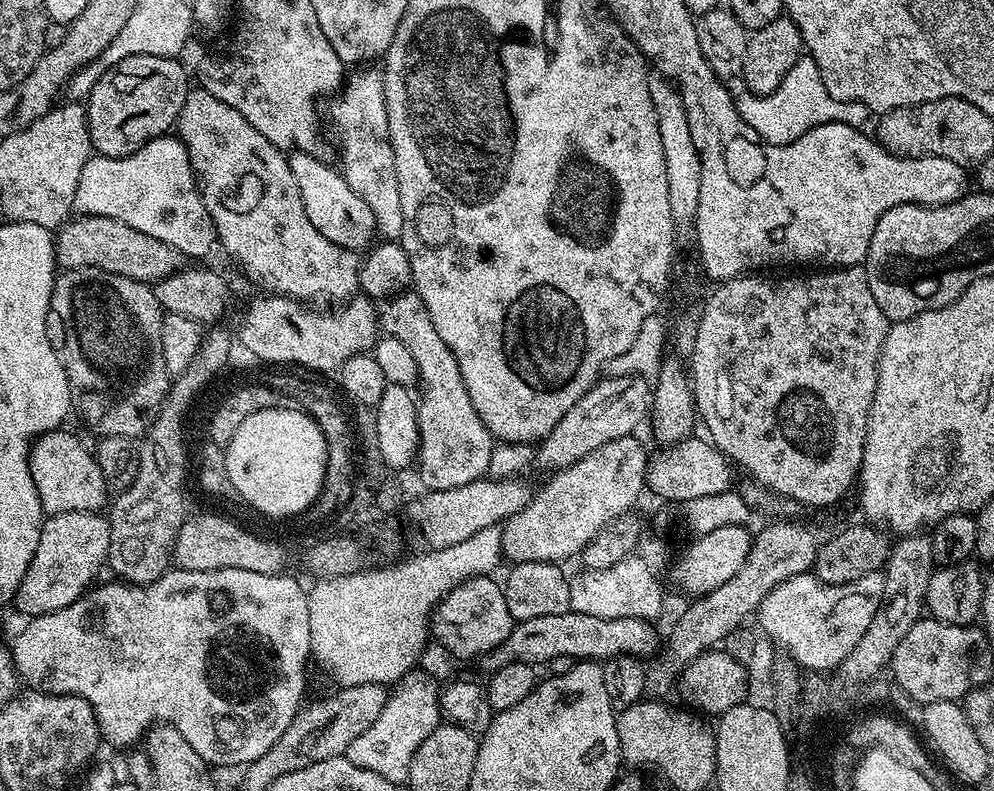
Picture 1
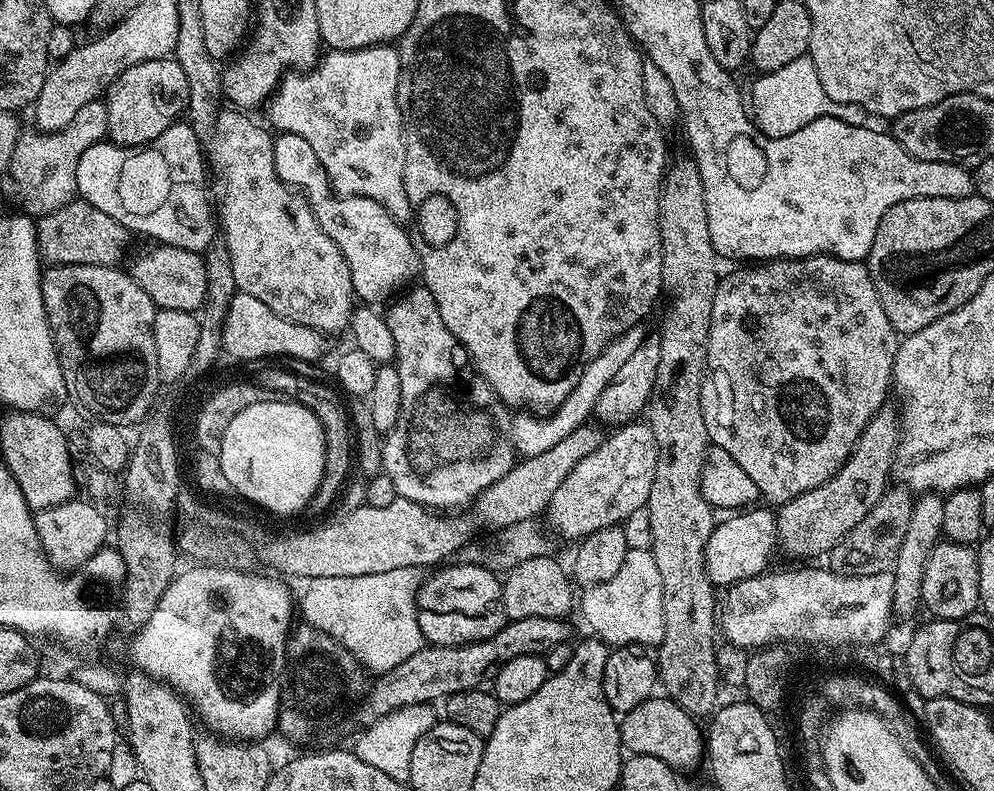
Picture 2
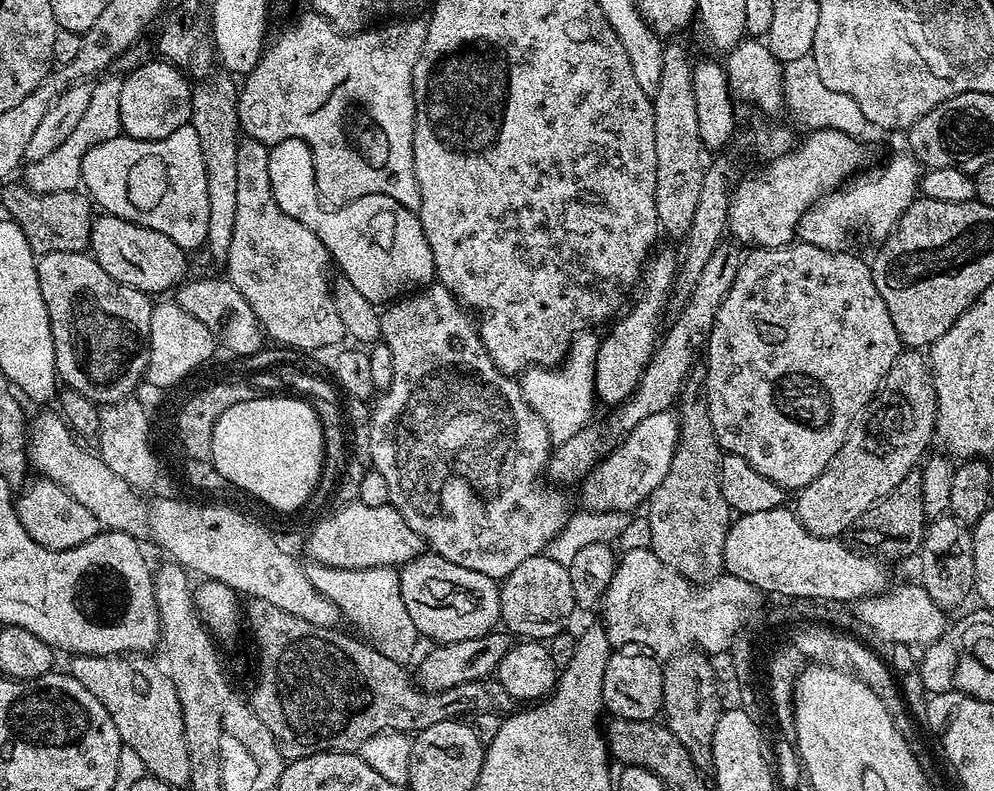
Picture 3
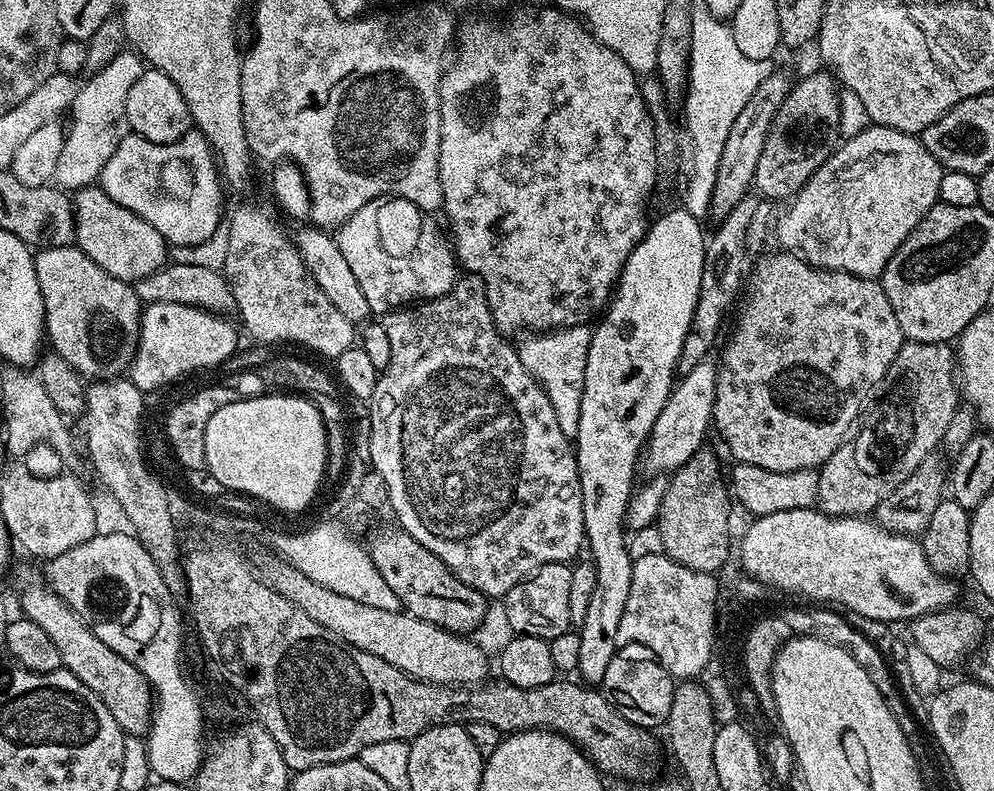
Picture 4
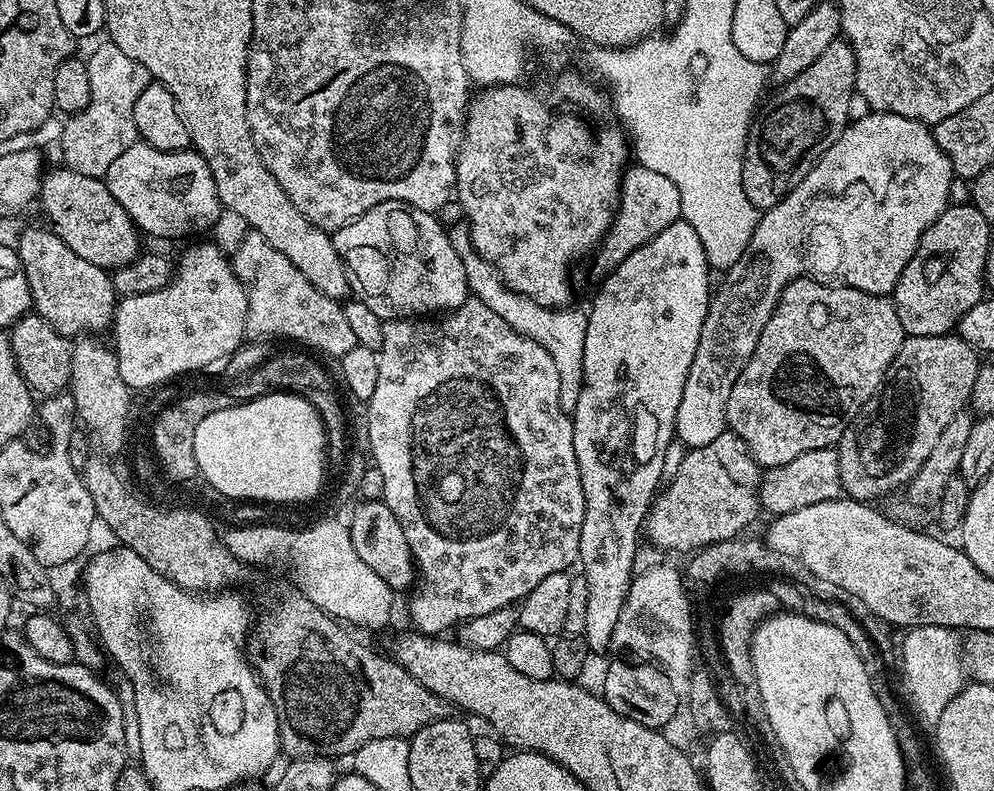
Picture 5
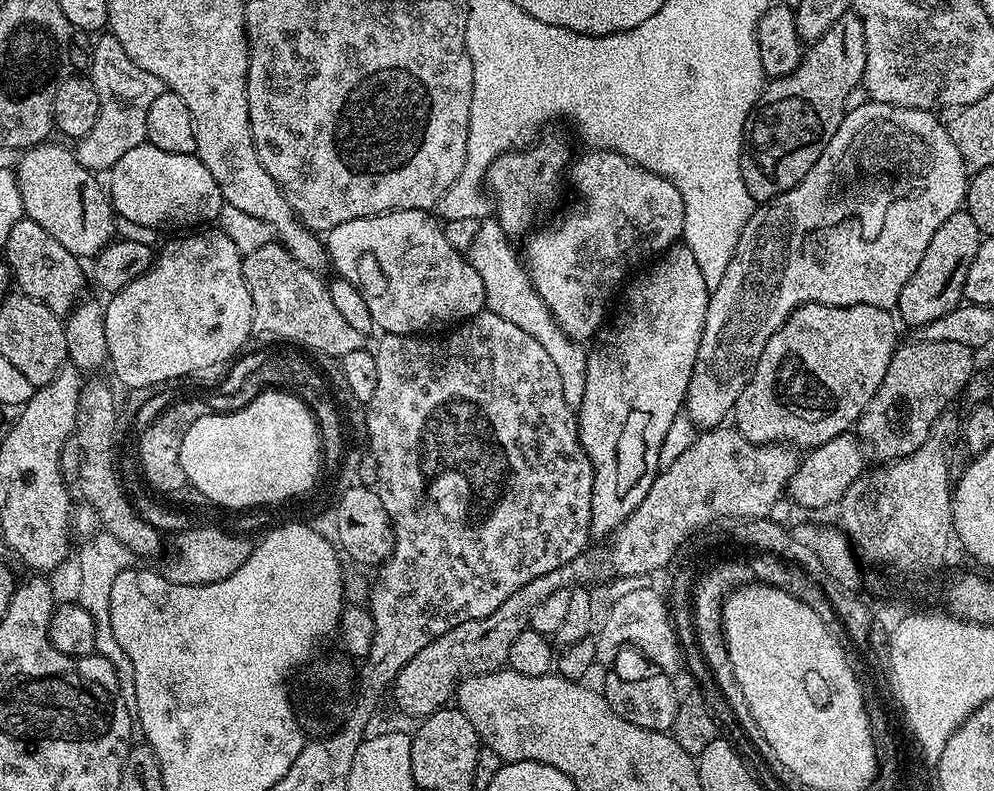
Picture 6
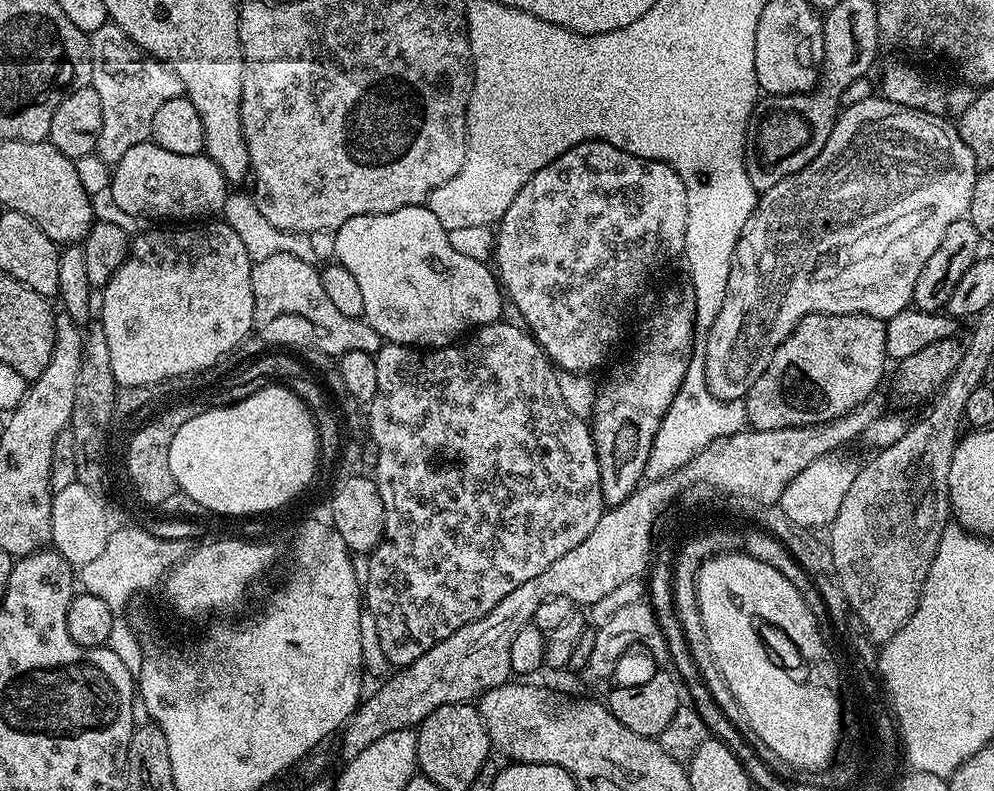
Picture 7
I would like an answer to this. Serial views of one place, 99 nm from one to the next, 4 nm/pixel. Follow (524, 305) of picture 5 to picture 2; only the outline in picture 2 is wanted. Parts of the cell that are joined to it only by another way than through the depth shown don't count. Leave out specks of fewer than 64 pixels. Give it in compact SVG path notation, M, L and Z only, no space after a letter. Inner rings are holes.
M637 326L628 332L623 332L600 351L598 358L594 358L584 365L582 374L578 378L578 384L574 386L574 390L570 390L566 400L557 408L551 409L544 415L524 414L528 416L522 417L521 420L519 417L515 421L514 447L521 457L543 454L546 450L550 450L550 446L558 446L558 442L562 442L562 438L566 438L566 434L589 423L590 417L595 413L596 403L602 390L606 390L606 386L610 386L614 374L618 374L618 370L622 370L622 366L626 366L630 354L634 354L634 350L638 350L638 346L642 346L642 342L646 339L646 332L643 332L642 329L643 327Z

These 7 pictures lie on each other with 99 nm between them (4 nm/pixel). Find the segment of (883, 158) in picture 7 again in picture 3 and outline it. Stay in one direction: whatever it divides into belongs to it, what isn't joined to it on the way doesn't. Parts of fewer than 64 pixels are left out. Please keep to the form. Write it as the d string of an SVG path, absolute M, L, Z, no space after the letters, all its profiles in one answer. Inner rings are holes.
M892 156L884 168L877 172L865 171L850 180L842 188L817 200L813 208L800 219L798 236L805 244L828 248L832 252L841 251L848 240L851 228L868 228L876 242L882 242L895 228L912 201L917 199L922 175L922 165L915 156ZM671 411L650 414L634 430L630 430L623 440L613 447L607 456L601 459L600 463L584 477L579 485L580 496L584 499L584 504L589 513L594 512L627 512L631 513L632 508L636 508L645 503L652 491L666 478L666 474L672 465L672 459L676 453L676 444L680 441L680 422Z

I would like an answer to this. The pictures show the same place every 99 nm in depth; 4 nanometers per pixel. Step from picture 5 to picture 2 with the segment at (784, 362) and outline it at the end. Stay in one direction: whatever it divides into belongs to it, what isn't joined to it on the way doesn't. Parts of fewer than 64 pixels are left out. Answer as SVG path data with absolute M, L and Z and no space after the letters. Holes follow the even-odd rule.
M803 256L801 260L766 260L763 262L753 263L751 266L740 266L737 272L732 272L728 277L721 279L716 286L714 294L714 310L710 310L710 330L708 331L708 363L704 373L704 385L700 391L700 401L702 402L702 418L706 422L706 430L708 431L709 441L715 447L726 450L726 454L730 454L730 458L734 458L734 462L738 462L738 466L742 466L742 470L746 470L746 475L754 482L754 486L758 486L760 496L763 499L773 500L776 506L787 503L788 500L797 498L798 495L806 493L806 491L814 490L815 487L822 486L824 482L839 470L839 468L848 460L848 456L852 452L852 448L859 440L864 427L872 420L873 416L883 407L885 407L887 396L890 396L890 385L892 382L892 367L894 366L894 358L896 357L896 349L898 347L898 333L894 330L894 326L890 322L890 318L886 318L886 310L882 310L882 302L878 298L878 290L874 286L874 282L868 273L867 263L858 260L840 260L836 256Z

